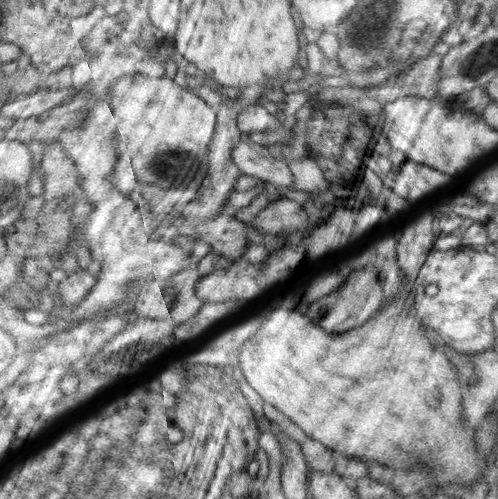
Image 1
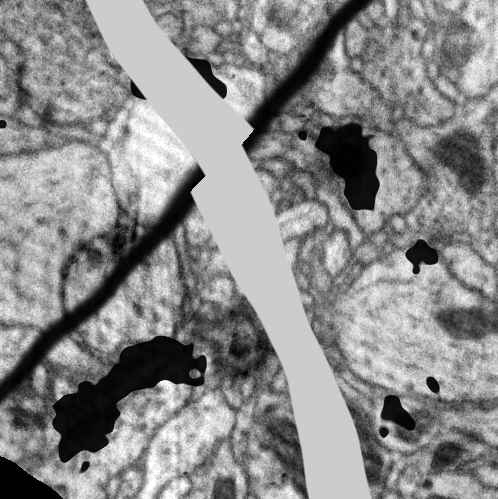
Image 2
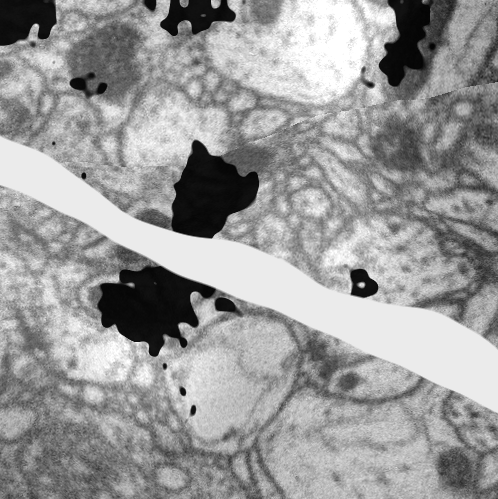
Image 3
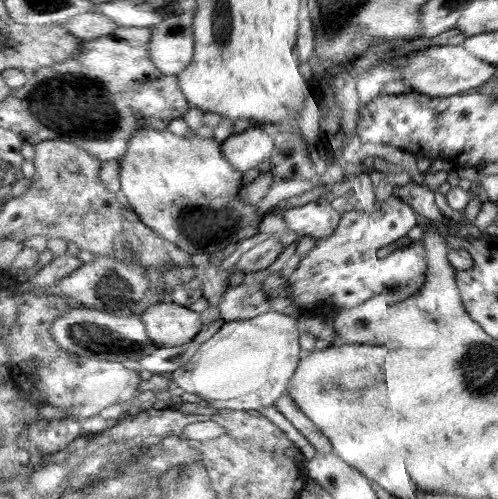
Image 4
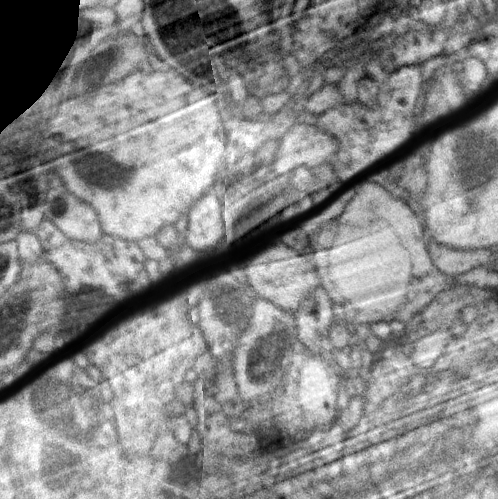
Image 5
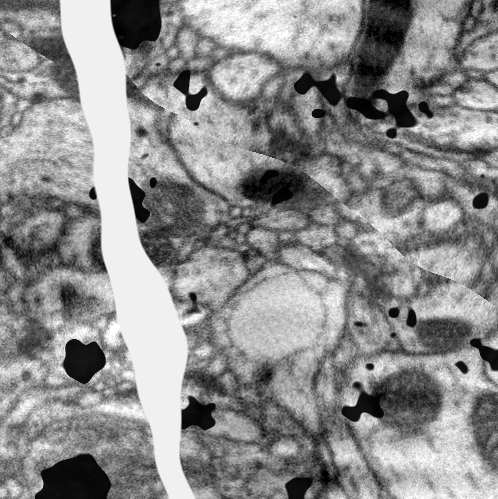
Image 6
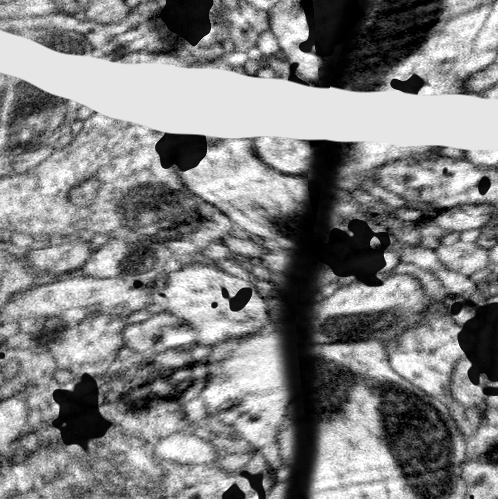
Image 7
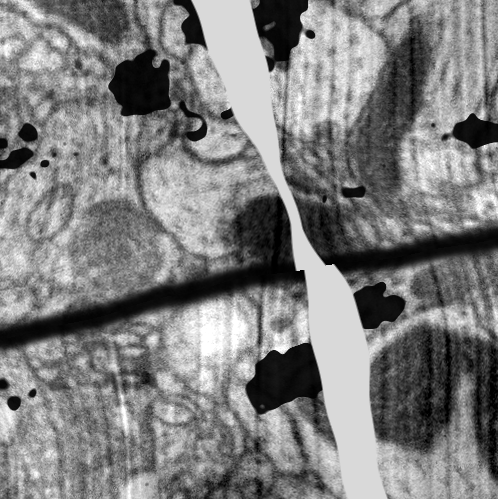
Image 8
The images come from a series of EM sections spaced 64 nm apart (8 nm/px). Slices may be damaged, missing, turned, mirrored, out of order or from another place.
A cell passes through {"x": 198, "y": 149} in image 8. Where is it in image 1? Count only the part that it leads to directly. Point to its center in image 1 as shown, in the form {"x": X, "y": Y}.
{"x": 257, "y": 118}

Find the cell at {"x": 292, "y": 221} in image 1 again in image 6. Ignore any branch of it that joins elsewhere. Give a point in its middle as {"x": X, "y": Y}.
{"x": 281, "y": 220}

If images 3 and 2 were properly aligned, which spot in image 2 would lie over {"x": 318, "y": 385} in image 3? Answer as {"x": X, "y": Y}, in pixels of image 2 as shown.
{"x": 107, "y": 231}

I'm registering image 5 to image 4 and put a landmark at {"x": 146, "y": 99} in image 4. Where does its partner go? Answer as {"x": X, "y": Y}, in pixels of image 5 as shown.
{"x": 111, "y": 271}

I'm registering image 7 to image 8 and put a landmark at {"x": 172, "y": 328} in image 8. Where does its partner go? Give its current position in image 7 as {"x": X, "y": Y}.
{"x": 236, "y": 355}

